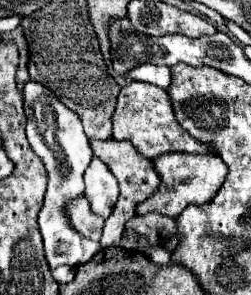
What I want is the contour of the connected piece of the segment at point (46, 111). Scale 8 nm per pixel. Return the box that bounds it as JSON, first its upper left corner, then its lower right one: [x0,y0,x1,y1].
[22,82,100,268]

